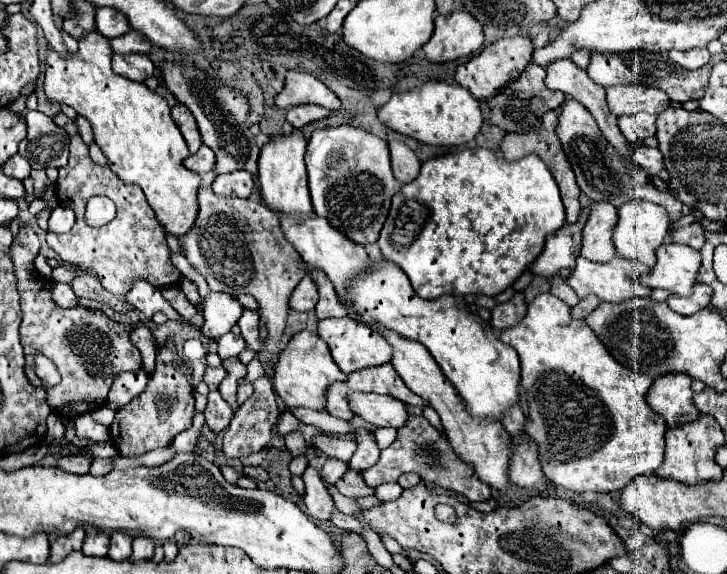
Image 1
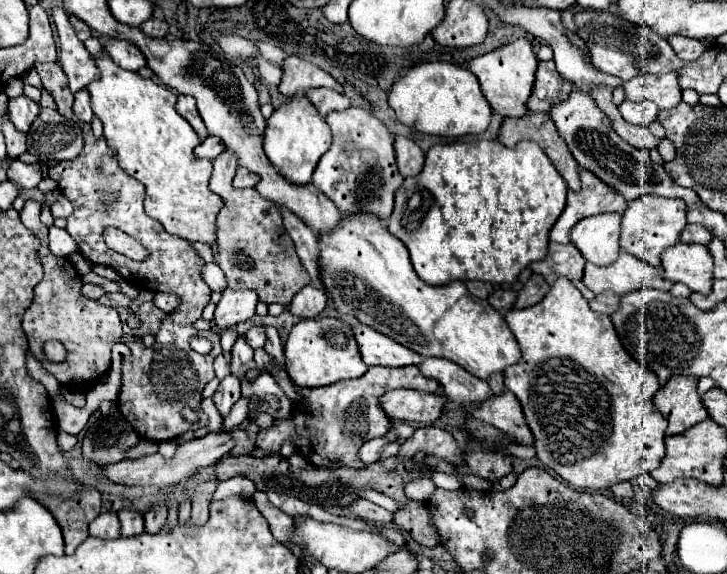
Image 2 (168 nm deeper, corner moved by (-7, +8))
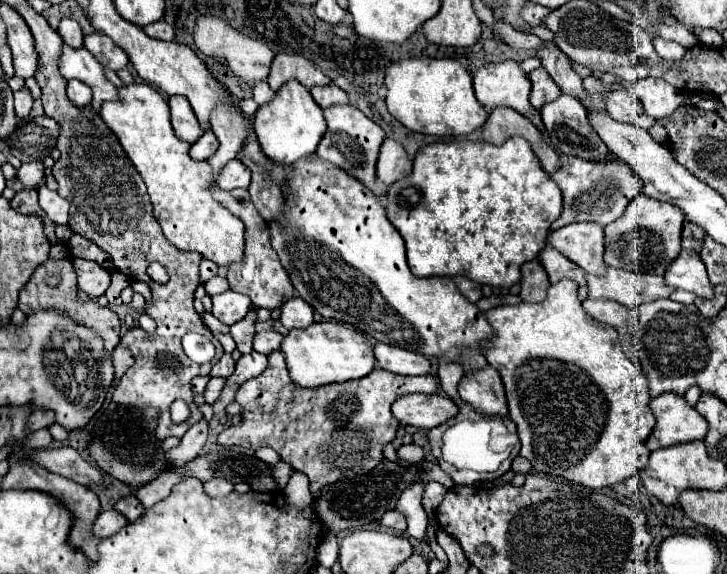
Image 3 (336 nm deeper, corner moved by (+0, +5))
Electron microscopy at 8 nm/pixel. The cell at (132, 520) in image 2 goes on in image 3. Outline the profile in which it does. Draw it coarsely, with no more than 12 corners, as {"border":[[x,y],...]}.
{"border":[[131,496],[119,498],[119,510],[129,522],[139,518],[145,508]]}

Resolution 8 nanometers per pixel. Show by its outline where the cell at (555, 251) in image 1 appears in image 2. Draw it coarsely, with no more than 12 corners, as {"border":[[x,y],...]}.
{"border":[[580,171],[582,191],[550,231],[550,241],[568,245],[570,229],[584,217],[624,211],[616,191]]}

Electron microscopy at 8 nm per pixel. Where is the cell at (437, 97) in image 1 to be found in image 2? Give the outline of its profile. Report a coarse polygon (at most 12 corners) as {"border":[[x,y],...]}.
{"border":[[420,63],[394,83],[400,123],[484,133],[492,109],[468,69]]}

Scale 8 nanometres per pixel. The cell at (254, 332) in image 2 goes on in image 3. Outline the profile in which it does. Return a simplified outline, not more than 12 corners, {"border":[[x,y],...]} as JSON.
{"border":[[275,330],[255,334],[253,350],[269,356],[281,350],[283,336]]}

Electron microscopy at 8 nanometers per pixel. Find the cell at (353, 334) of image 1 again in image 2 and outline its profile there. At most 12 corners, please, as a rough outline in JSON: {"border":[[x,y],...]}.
{"border":[[350,325],[366,365],[418,365],[420,355],[388,335]]}

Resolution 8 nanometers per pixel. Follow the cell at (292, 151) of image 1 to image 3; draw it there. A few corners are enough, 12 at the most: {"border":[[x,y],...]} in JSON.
{"border":[[289,80],[253,116],[265,156],[289,166],[327,126],[309,88]]}

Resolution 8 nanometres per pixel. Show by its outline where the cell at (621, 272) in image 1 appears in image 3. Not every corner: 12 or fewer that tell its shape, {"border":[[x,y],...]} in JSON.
{"border":[[607,268],[587,274],[589,298],[629,308],[669,298],[663,276]]}

